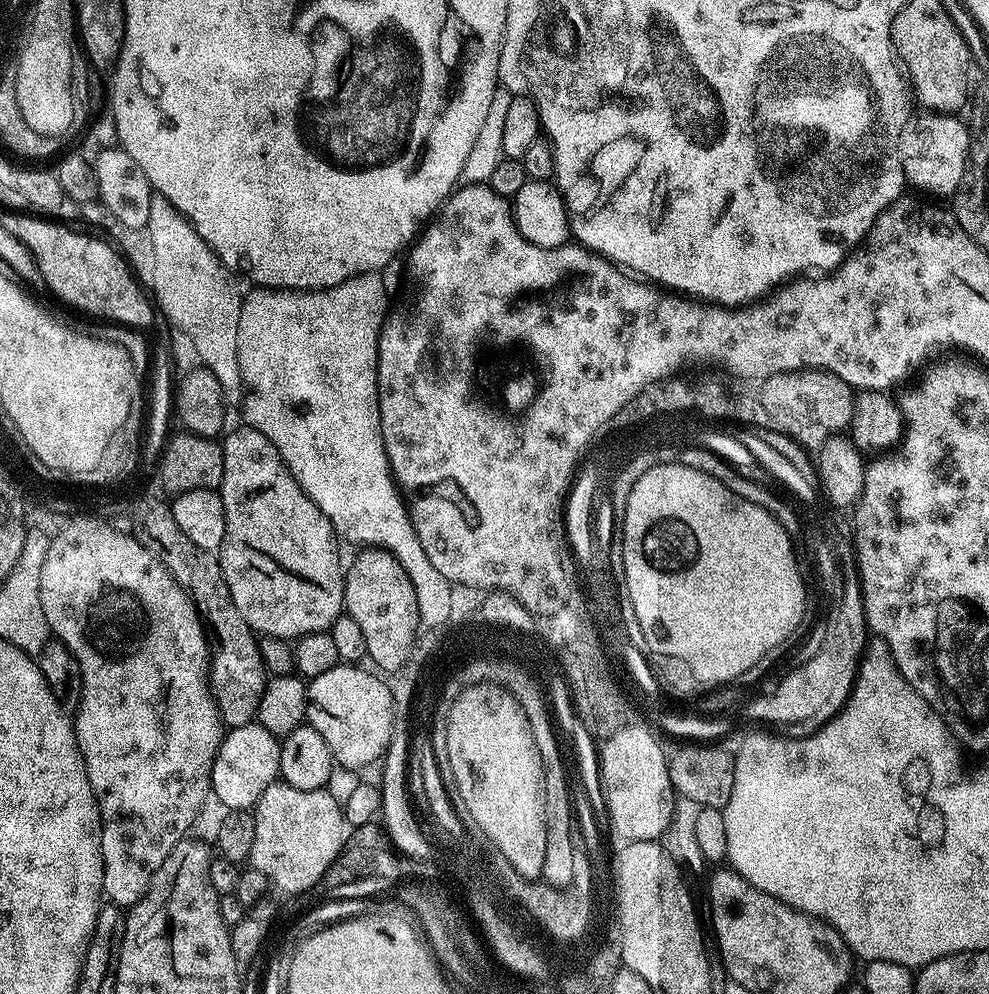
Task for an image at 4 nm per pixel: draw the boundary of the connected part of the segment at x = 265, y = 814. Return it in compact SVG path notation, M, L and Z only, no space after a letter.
M277 782L271 784L262 794L262 798L258 798L258 802L254 805L254 846L252 847L252 855L250 857L251 867L256 868L262 874L266 874L269 885L273 889L281 888L284 892L304 892L312 890L320 880L323 880L327 874L327 868L335 862L340 856L339 846L340 840L344 840L344 835L350 831L348 820L344 816L344 809L339 799L335 800L331 796L331 791L319 788L318 790L294 790L294 786Z

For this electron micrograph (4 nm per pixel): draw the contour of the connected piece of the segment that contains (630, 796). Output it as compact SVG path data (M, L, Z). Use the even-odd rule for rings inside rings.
M618 727L616 733L607 737L603 741L605 744L601 743L598 748L600 782L607 804L606 816L612 819L612 828L621 836L621 841L659 841L674 823L672 811L676 808L678 797L672 790L666 752L660 749L659 742L646 729L634 727Z

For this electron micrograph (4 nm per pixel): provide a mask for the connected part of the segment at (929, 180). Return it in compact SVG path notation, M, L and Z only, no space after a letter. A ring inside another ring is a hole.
M920 114L924 116L920 116L917 118L912 118L909 119L907 129L902 137L902 143L899 145L898 151L900 154L900 161L902 162L902 166L904 167L904 179L907 181L909 185L912 184L916 188L921 188L922 191L924 192L929 192L924 193L927 194L929 197L932 198L940 198L936 196L945 196L945 198L951 197L953 193L957 191L965 183L964 180L964 163L967 162L968 160L968 152L970 152L970 146L966 142L966 124L963 119L959 115L956 114Z

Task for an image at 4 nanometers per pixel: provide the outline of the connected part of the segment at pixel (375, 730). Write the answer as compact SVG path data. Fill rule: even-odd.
M343 662L336 667L326 670L326 674L318 674L318 678L307 681L308 685L308 714L307 723L311 724L326 742L332 752L332 759L344 768L364 768L381 759L387 753L392 732L392 703L393 692L386 683L383 684L375 671L367 672L364 666L353 666Z

